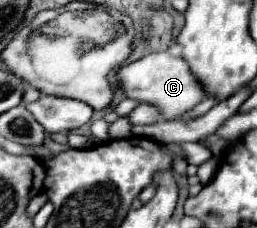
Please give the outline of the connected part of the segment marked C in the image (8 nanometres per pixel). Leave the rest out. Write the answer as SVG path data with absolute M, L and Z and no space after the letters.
M153 52L137 62L123 66L119 70L119 82L129 98L157 106L160 117L164 120L178 119L187 111L193 110L207 96L201 82L189 70L189 64L181 56L173 56L169 52Z

